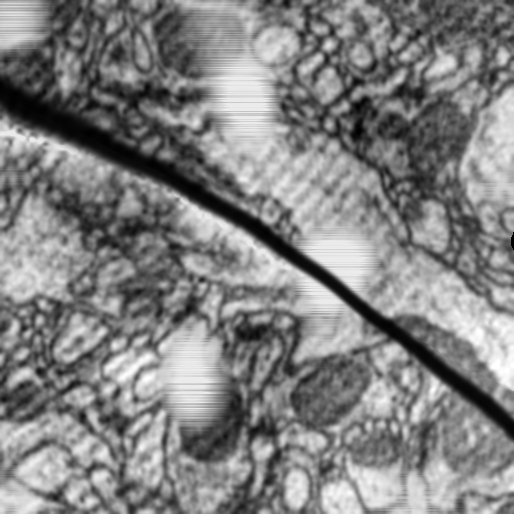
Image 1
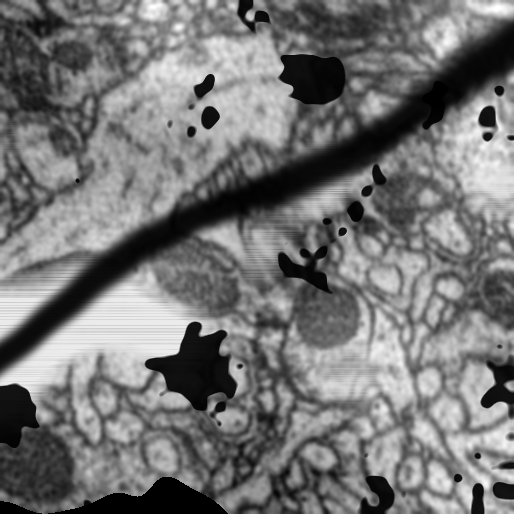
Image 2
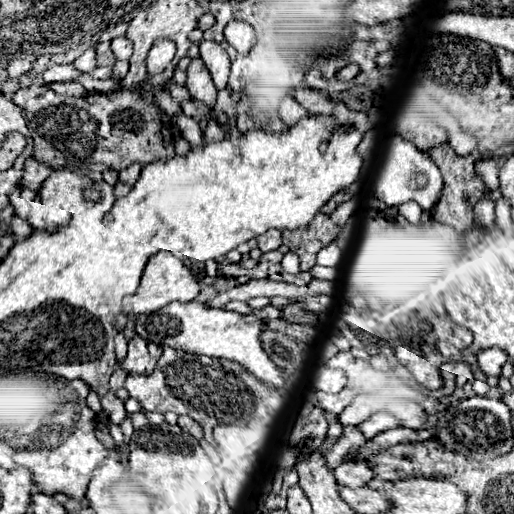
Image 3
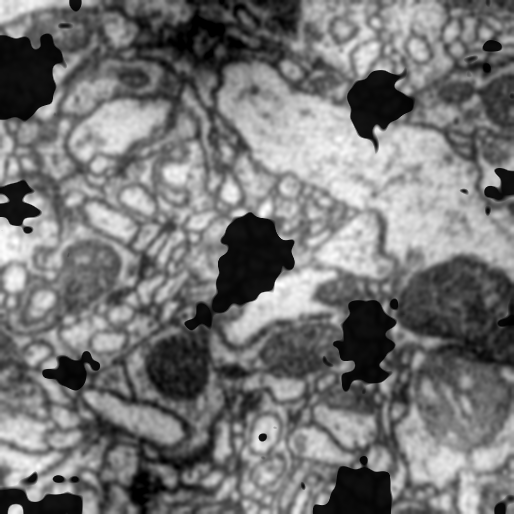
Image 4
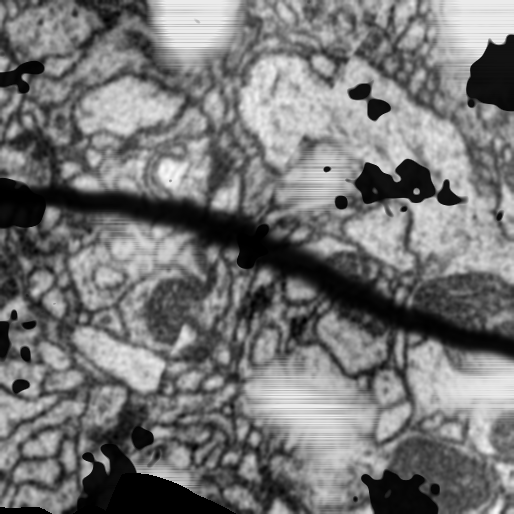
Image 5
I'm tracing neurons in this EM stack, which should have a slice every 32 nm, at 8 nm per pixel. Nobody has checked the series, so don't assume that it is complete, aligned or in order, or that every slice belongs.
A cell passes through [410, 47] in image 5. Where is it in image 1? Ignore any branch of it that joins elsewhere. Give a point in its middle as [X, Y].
[329, 86]

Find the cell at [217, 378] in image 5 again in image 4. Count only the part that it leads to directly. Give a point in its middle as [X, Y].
[216, 477]

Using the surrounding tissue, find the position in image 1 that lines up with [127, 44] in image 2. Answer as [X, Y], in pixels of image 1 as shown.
[351, 121]

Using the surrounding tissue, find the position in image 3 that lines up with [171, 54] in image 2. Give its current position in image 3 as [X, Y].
[216, 149]

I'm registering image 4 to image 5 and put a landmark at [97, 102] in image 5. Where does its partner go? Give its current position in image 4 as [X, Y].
[85, 132]

